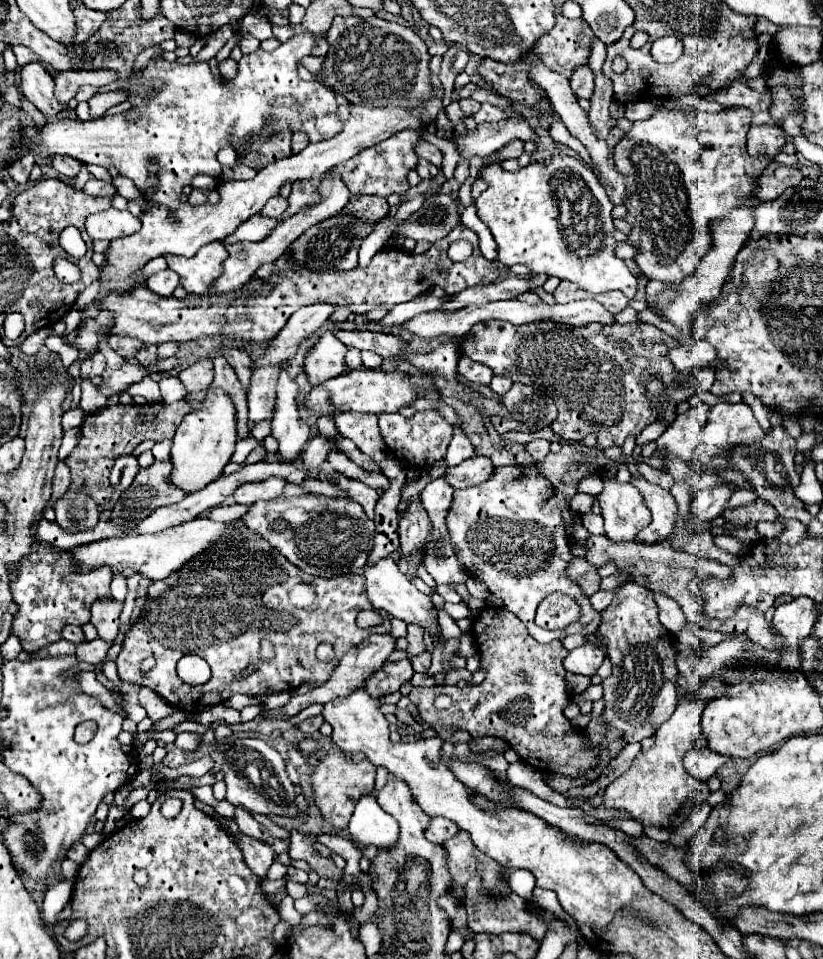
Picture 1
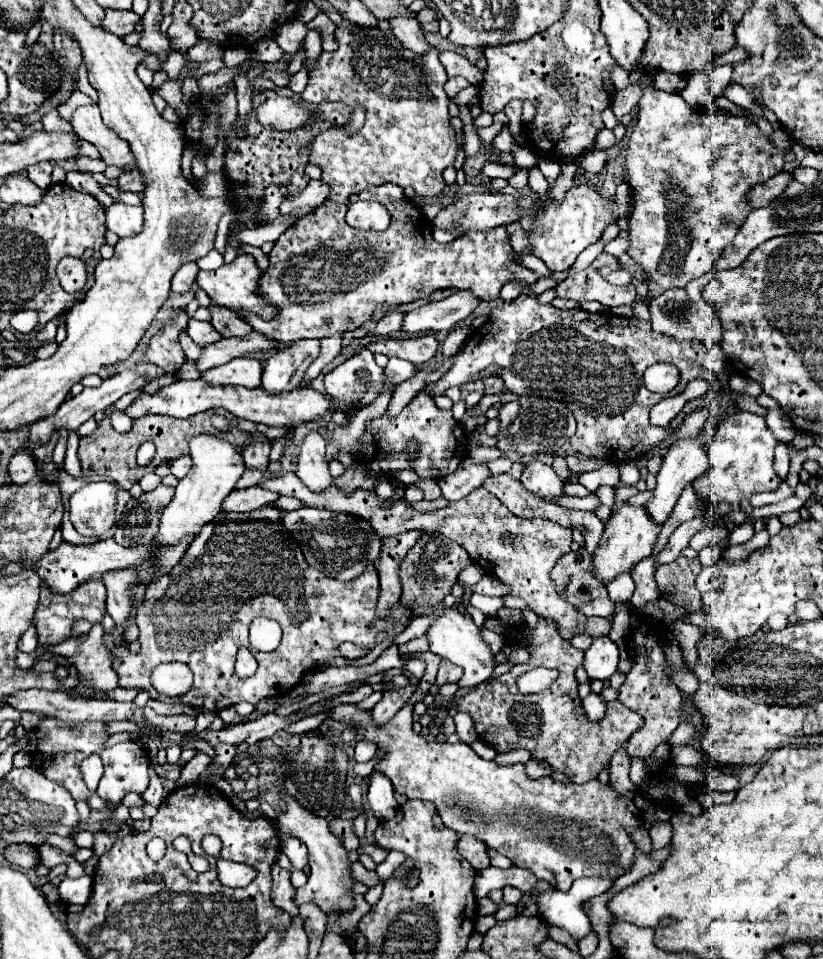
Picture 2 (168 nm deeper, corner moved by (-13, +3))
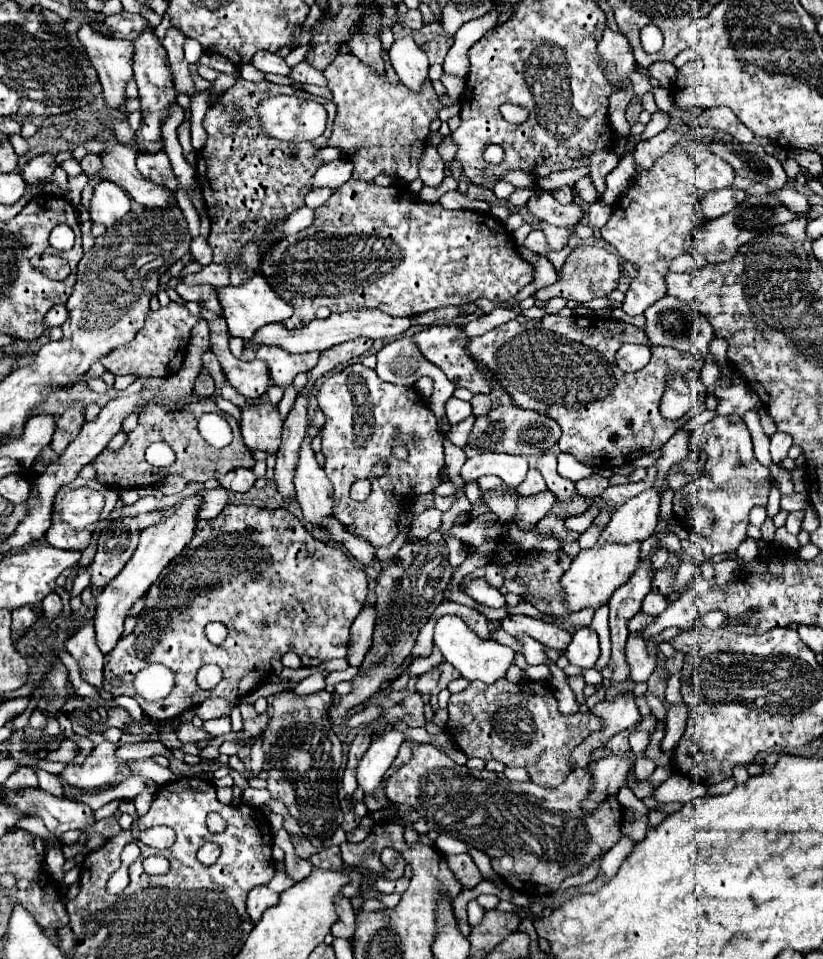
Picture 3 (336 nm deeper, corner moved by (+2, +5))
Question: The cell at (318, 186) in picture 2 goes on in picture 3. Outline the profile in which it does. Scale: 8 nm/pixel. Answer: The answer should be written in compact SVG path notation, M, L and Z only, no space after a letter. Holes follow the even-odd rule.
M331 161L331 163L323 163L317 173L313 175L313 181L311 181L311 191L313 189L323 189L323 187L341 187L343 183L347 183L351 179L351 173L353 169L349 169L349 161Z

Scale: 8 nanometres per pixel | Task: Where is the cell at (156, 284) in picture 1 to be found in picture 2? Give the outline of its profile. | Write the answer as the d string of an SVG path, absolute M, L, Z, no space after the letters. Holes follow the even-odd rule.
M186 263L186 265L182 265L182 267L176 271L174 279L172 279L172 291L176 291L176 293L186 293L186 291L190 289L190 285L194 283L196 275L198 275L198 265L196 265L196 263Z

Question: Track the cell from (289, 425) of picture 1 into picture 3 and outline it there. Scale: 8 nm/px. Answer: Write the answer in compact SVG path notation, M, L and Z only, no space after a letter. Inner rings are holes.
M307 443L301 445L293 485L295 497L303 509L303 517L311 525L319 525L325 517L333 515L333 489L323 473L323 467L319 467L319 463L315 461L315 453Z

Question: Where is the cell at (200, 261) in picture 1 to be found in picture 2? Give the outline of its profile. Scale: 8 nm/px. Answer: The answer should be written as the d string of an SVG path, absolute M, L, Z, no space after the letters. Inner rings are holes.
M240 255L230 265L222 265L216 271L200 271L198 277L196 277L196 281L210 295L210 299L216 301L218 305L234 309L238 313L244 311L244 313L260 315L260 319L274 319L274 315L278 313L278 307L272 307L272 303L264 301L264 297L260 295L260 291L258 291L260 275L262 275L262 271L258 269L254 257Z

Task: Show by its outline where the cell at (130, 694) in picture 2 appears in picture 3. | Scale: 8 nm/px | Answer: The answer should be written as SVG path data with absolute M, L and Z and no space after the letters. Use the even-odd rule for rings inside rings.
M108 707L108 717L106 726L116 727L125 732L125 725L131 721L130 714L123 708L110 708Z

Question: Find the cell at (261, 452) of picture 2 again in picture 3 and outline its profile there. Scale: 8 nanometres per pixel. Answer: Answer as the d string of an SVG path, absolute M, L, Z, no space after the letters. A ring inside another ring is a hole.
M239 467L239 469L233 469L229 471L225 477L219 479L219 485L225 487L225 489L233 489L233 491L247 491L253 487L255 483L255 473L253 469L245 469L245 467Z

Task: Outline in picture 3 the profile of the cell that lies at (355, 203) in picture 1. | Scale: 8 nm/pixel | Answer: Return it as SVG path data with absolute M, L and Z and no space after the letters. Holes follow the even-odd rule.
M347 181L345 185L341 185L339 189L335 189L335 193L327 199L325 205L315 209L315 221L311 227L303 229L301 233L283 237L281 241L277 241L273 247L269 247L269 251L263 255L263 265L261 265L261 275L265 277L265 281L271 285L271 289L293 307L293 315L289 319L283 321L283 325L287 329L301 329L305 325L309 325L315 319L315 311L317 307L325 305L329 307L331 313L345 313L351 309L381 309L389 315L419 315L425 313L429 309L437 309L437 307L447 307L447 305L465 305L477 299L489 299L493 303L503 303L503 301L511 301L531 279L533 279L533 269L527 261L521 259L515 241L511 237L511 233L507 231L507 227L493 219L487 217L487 213L479 213L479 211L447 211L443 209L439 203L423 203L421 199L417 199L407 187L377 187L373 181Z

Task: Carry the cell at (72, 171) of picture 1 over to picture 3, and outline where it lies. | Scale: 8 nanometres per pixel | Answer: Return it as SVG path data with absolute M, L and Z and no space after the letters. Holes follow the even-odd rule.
M87 153L83 159L81 159L81 169L83 173L87 175L97 175L101 171L101 159L93 153Z

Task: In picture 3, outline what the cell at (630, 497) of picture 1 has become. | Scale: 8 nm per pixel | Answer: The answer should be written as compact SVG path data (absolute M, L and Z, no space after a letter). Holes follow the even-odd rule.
M597 543L591 549L581 549L579 555L573 559L569 571L561 577L561 585L565 589L565 601L571 611L579 611L583 607L597 609L599 605L605 605L613 593L613 589L621 587L631 575L633 569L637 569L639 561L639 549L641 543Z

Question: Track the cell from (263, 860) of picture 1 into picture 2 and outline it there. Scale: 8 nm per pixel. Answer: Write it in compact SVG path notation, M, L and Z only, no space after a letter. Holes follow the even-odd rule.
M274 865L272 869L272 903L286 911L288 915L298 915L298 905L294 903L294 887L290 883L290 873L282 869L280 865Z

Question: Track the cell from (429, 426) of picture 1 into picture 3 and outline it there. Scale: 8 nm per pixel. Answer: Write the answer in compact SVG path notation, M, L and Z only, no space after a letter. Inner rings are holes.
M361 363L347 365L343 371L331 375L319 387L317 403L327 419L321 439L323 455L327 459L323 469L333 483L333 515L343 525L353 525L353 533L371 545L389 545L397 537L397 511L403 505L403 501L397 499L433 493L441 483L441 471L445 467L445 435L437 427L433 411L415 387L381 381L373 369ZM397 431L401 431L403 441L407 443L407 461L399 461L391 455L389 443ZM379 461L387 463L387 473L371 477L371 471ZM357 479L371 481L371 495L365 501L353 501L349 497L349 489Z

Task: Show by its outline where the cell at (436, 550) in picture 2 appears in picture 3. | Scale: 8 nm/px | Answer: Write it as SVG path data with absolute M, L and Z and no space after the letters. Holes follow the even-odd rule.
M419 539L415 543L405 543L397 557L381 567L377 577L377 623L373 633L373 645L359 673L351 679L353 691L341 695L339 705L331 707L329 715L335 723L341 723L347 711L369 699L383 681L393 681L399 675L401 661L411 653L411 647L419 635L419 629L429 621L437 605L443 601L443 591L451 581L453 569L449 565L447 543L433 543L429 539Z

